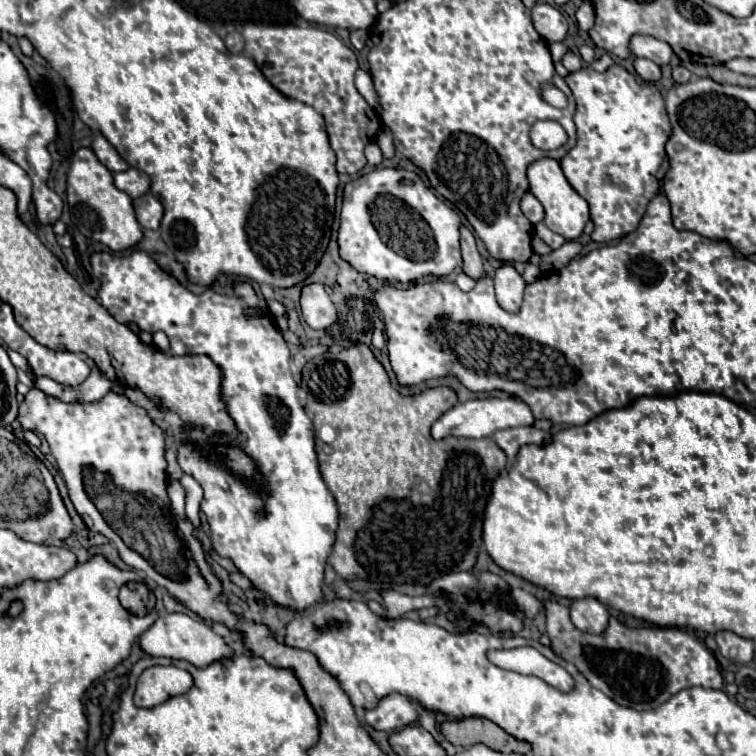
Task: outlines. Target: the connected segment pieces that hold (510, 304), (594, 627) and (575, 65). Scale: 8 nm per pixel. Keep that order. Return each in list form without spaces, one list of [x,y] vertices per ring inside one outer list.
[[[504,263],[494,273],[494,287],[496,287],[496,299],[500,307],[506,311],[518,311],[522,305],[522,295],[526,289],[524,277],[514,269],[512,263]]]
[[[584,597],[584,599],[576,599],[570,605],[570,617],[572,623],[580,629],[580,631],[588,631],[592,635],[598,635],[606,629],[606,607],[594,599],[594,597]]]
[[[568,51],[568,53],[562,57],[562,65],[572,73],[572,71],[578,71],[578,69],[582,67],[582,59],[580,59],[580,55]]]

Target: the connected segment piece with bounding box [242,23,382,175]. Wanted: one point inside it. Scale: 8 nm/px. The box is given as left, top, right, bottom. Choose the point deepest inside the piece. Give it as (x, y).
(308, 63)

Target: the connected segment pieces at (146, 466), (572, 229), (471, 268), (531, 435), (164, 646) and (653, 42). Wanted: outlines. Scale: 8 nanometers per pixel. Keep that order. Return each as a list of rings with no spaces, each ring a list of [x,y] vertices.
[[[28,391],[26,393],[26,399],[24,403],[20,405],[18,409],[18,421],[24,429],[30,429],[34,431],[36,435],[42,435],[48,445],[50,445],[50,451],[58,463],[58,469],[68,485],[68,493],[70,493],[70,499],[78,511],[78,515],[84,519],[84,523],[88,525],[90,531],[96,531],[96,533],[102,533],[106,535],[106,523],[102,519],[102,515],[96,511],[94,505],[90,505],[90,499],[86,497],[84,493],[84,487],[82,487],[82,467],[84,465],[94,465],[96,469],[104,471],[104,473],[110,473],[112,481],[116,481],[116,485],[120,485],[124,491],[130,491],[130,489],[136,489],[156,501],[162,503],[162,507],[168,507],[168,493],[166,493],[166,485],[168,485],[168,477],[166,477],[166,459],[164,459],[164,433],[162,429],[148,417],[146,409],[134,405],[126,395],[120,395],[120,393],[114,393],[110,391],[104,399],[96,401],[96,403],[62,403],[60,399],[56,397],[50,397],[46,395],[44,391]]]
[[[550,157],[538,159],[536,163],[532,163],[528,167],[528,181],[530,181],[530,191],[534,193],[534,197],[542,203],[542,207],[546,211],[544,223],[568,241],[578,239],[584,225],[586,225],[586,221],[590,219],[588,203],[568,185],[568,181],[566,181],[566,177],[560,169],[560,163],[556,159],[550,159]]]
[[[464,225],[460,227],[460,245],[462,245],[462,257],[464,257],[464,273],[470,275],[472,279],[478,279],[484,273],[482,267],[482,257],[476,249],[476,239],[470,229]]]
[[[514,427],[514,429],[502,429],[494,433],[496,445],[506,453],[506,455],[518,455],[522,445],[530,443],[544,443],[546,433],[538,431],[536,427]]]
[[[184,613],[160,615],[152,623],[152,627],[140,635],[140,649],[148,655],[154,655],[154,657],[184,659],[184,661],[188,661],[188,663],[192,663],[194,667],[200,667],[200,669],[204,669],[212,661],[218,661],[218,659],[232,655],[232,649],[224,643],[224,639],[220,635],[216,635],[202,621],[194,621],[192,617],[188,617]]]
[[[634,35],[632,41],[630,41],[630,49],[632,49],[632,53],[636,57],[650,59],[660,67],[668,65],[670,59],[672,59],[670,45],[664,43],[664,41],[658,41],[658,39],[650,37],[650,35]]]

